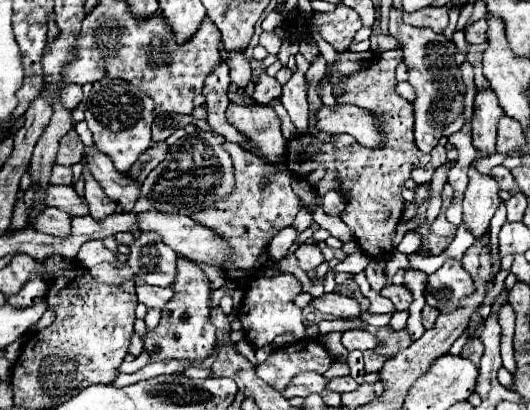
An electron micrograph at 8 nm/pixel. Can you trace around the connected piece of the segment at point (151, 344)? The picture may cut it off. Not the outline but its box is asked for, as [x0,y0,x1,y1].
[145,258,215,362]

